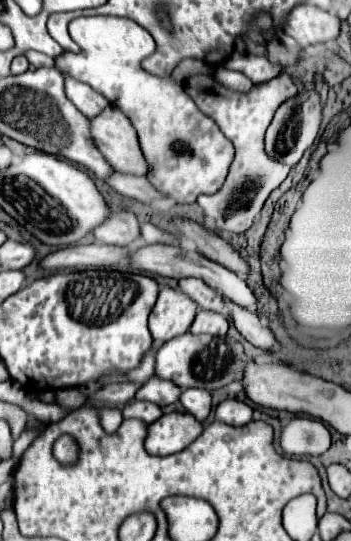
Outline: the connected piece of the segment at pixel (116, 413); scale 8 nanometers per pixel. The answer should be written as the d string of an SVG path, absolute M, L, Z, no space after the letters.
M99 408L101 414L101 426L107 434L115 434L117 428L121 426L121 410L119 408Z

